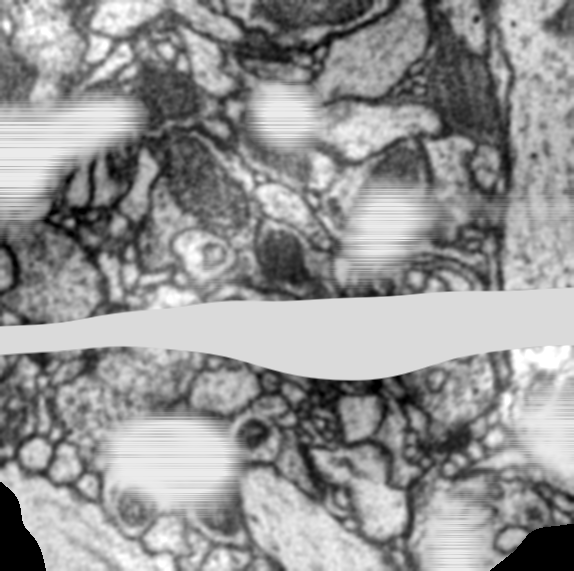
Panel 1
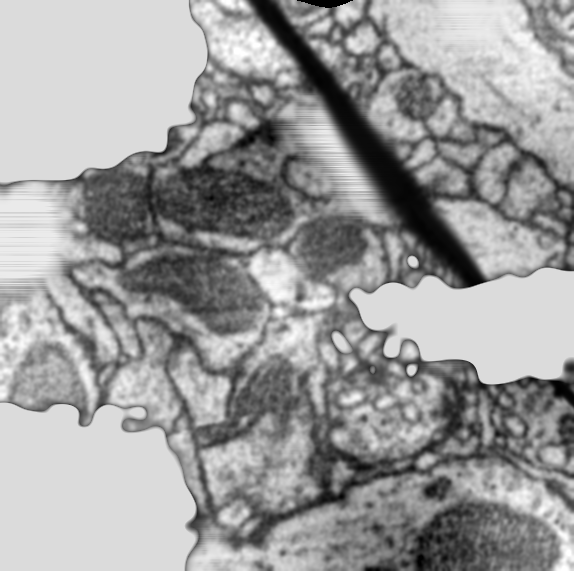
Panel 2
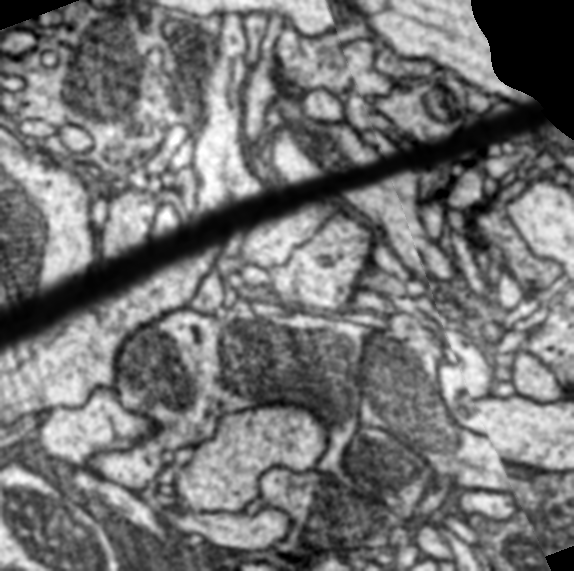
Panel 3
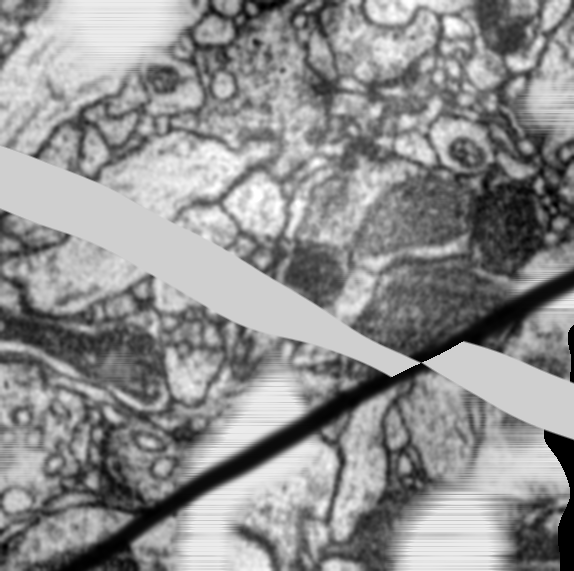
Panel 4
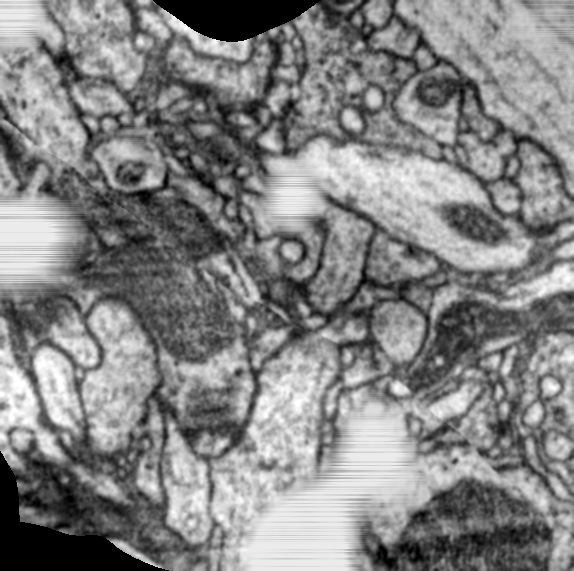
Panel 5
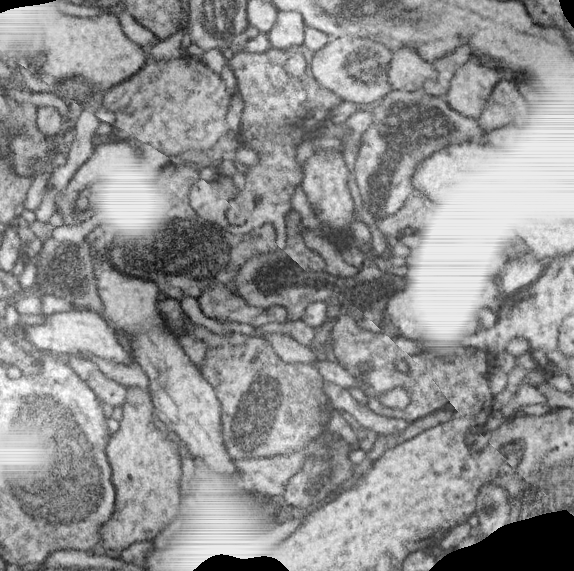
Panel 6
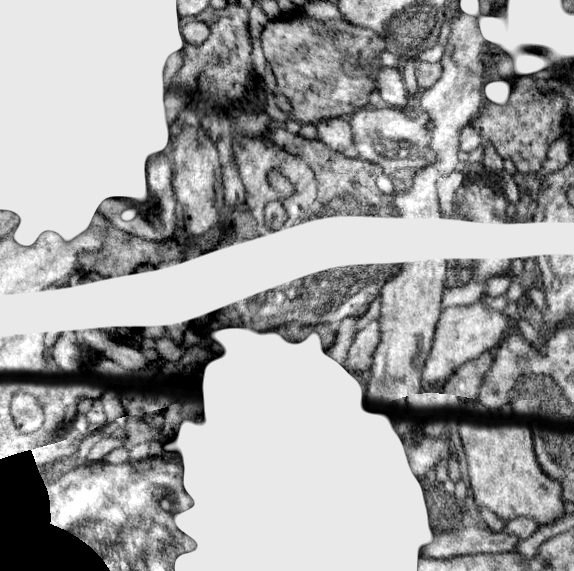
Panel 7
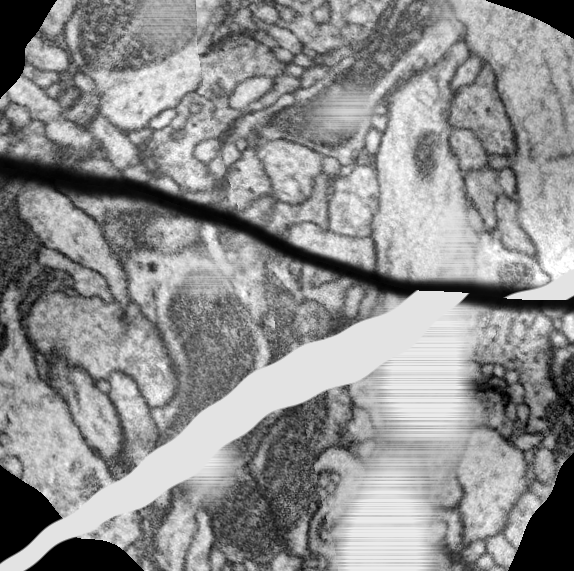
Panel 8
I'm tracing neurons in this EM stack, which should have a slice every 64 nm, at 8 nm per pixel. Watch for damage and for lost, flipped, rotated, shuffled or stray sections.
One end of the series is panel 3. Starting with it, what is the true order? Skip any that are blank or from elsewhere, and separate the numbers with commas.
3, 5, 8, 4, 2, 1, 6, 7

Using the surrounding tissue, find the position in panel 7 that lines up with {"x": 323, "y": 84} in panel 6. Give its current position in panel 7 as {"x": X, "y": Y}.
{"x": 174, "y": 68}

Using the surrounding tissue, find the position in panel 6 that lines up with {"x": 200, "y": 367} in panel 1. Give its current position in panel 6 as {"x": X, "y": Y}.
{"x": 298, "y": 190}

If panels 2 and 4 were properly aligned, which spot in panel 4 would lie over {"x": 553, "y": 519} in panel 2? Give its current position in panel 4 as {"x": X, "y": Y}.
{"x": 21, "y": 569}

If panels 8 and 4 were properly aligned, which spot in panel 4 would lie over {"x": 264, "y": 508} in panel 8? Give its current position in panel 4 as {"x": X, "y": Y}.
{"x": 489, "y": 219}

